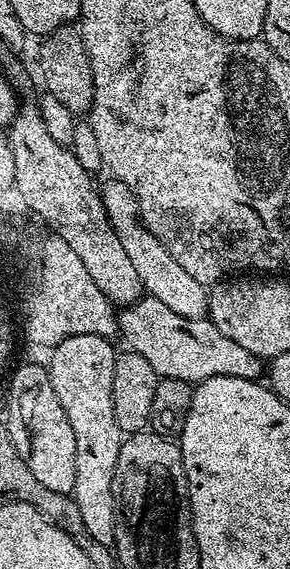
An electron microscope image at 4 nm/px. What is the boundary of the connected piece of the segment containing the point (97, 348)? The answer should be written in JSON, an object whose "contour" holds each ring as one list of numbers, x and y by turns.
{"contour":[[79,334,59,342,47,360,51,386,55,386,55,398,75,430,75,486,71,493,75,516,80,527,95,538,95,542,113,544,117,525,117,507,113,501,115,462,123,433,115,422,115,406,111,402,111,382,115,374,115,348,103,336]]}

